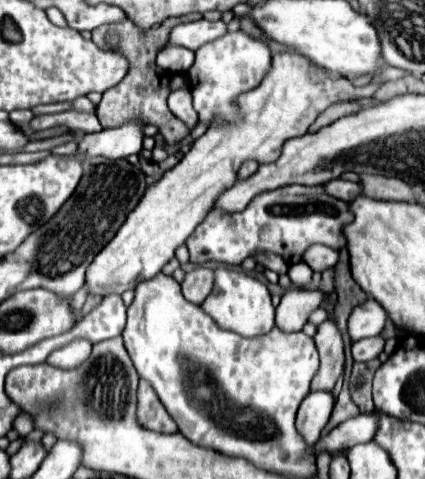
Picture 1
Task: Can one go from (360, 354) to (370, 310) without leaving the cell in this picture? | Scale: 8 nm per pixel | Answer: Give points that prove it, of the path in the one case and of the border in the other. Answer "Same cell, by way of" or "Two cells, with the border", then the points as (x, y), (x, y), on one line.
Two cells, with the border (353, 343), (364, 338), (371, 338), (380, 335)

